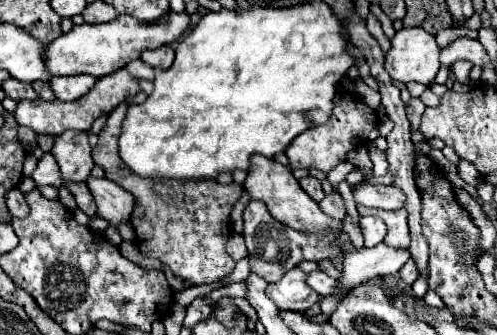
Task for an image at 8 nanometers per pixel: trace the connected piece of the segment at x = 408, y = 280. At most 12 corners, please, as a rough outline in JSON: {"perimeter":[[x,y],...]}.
{"perimeter":[[407,260],[399,276],[407,286],[419,278],[413,260]]}

